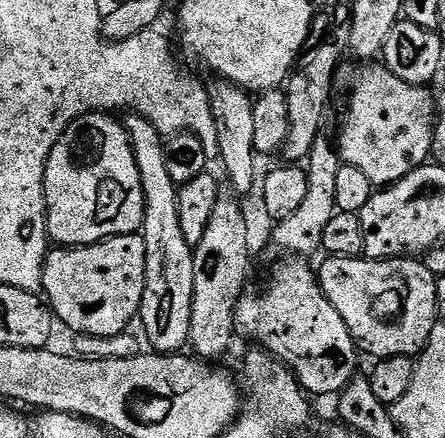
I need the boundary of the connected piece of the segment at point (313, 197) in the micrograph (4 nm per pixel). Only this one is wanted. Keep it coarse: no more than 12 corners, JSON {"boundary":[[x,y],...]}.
{"boundary":[[327,137],[306,160],[306,198],[279,220],[272,243],[288,257],[312,257],[336,215],[342,166]]}

